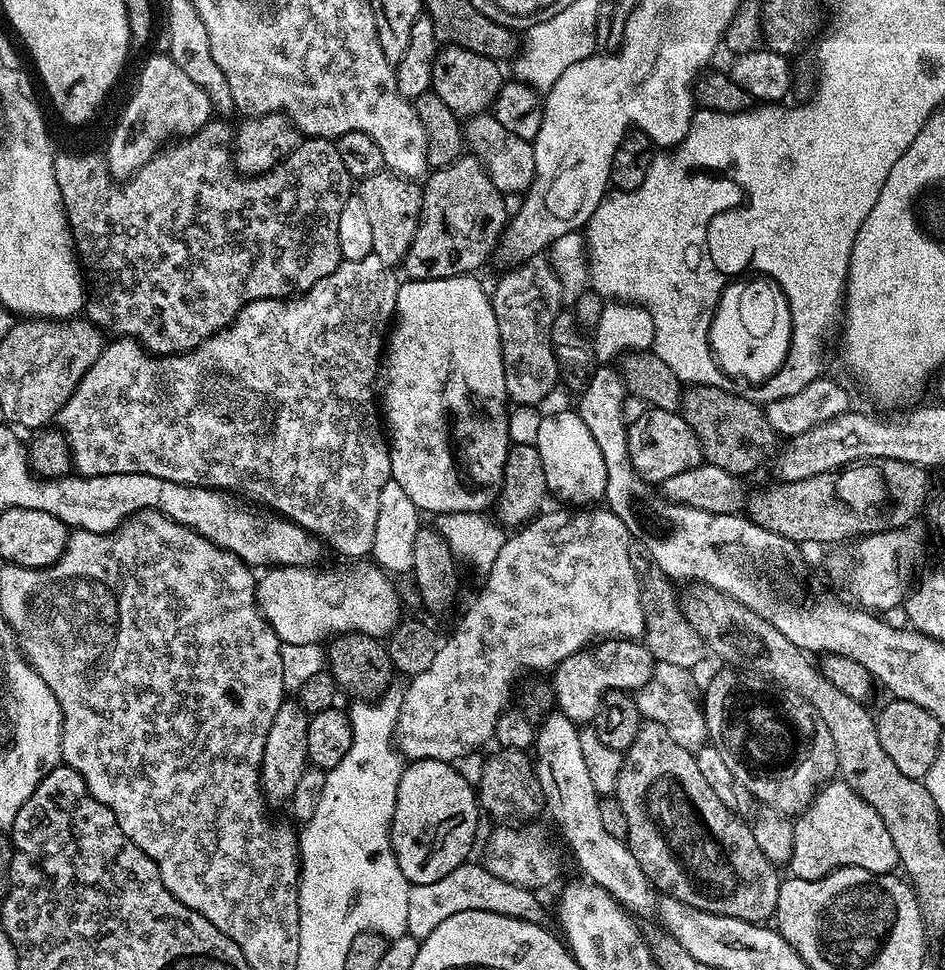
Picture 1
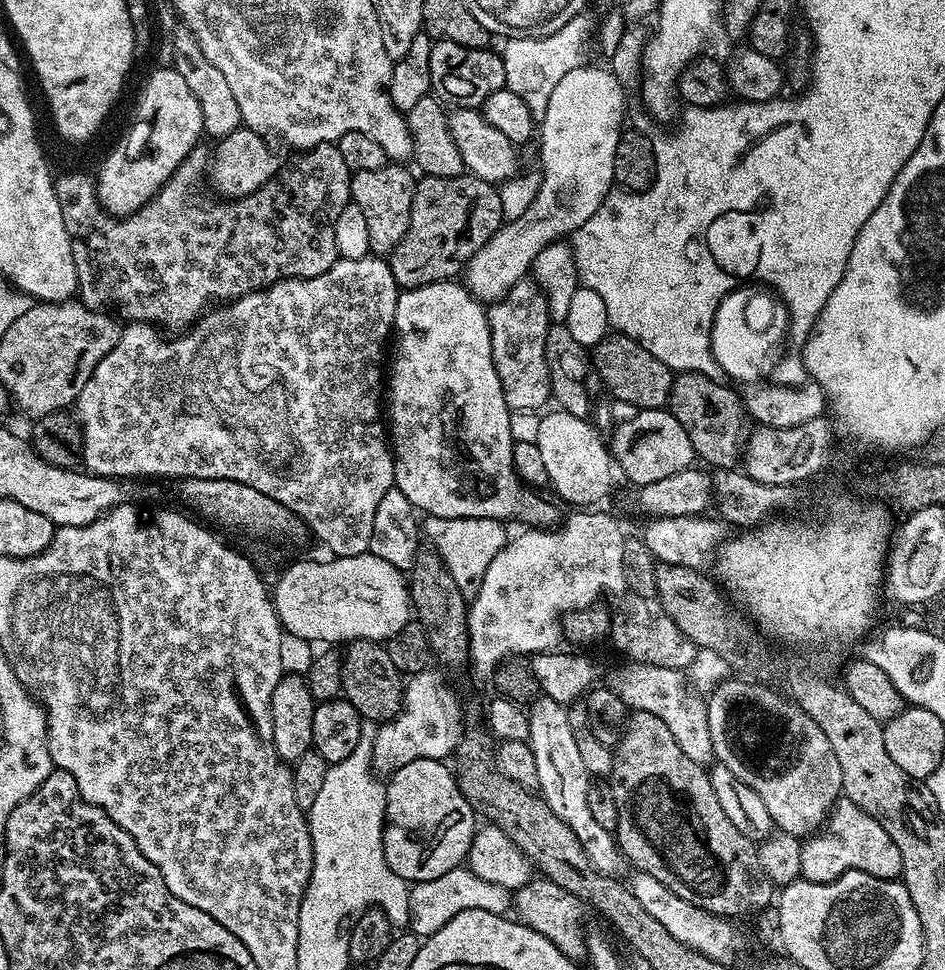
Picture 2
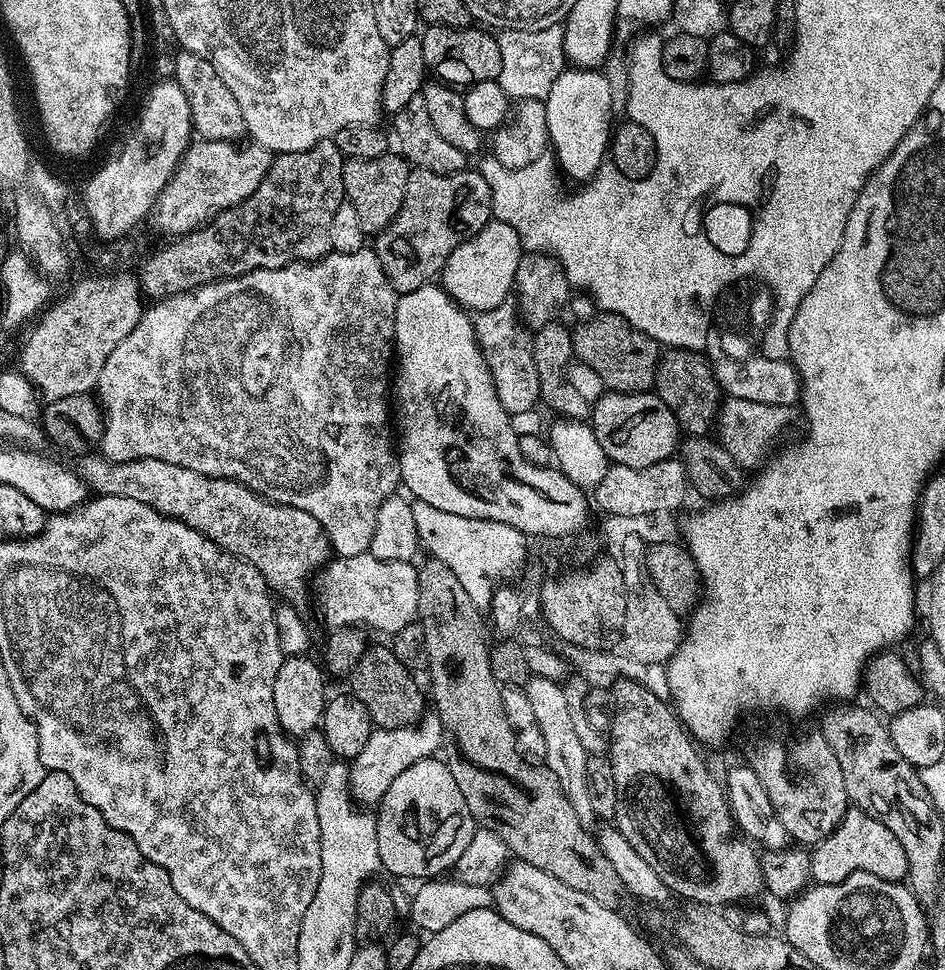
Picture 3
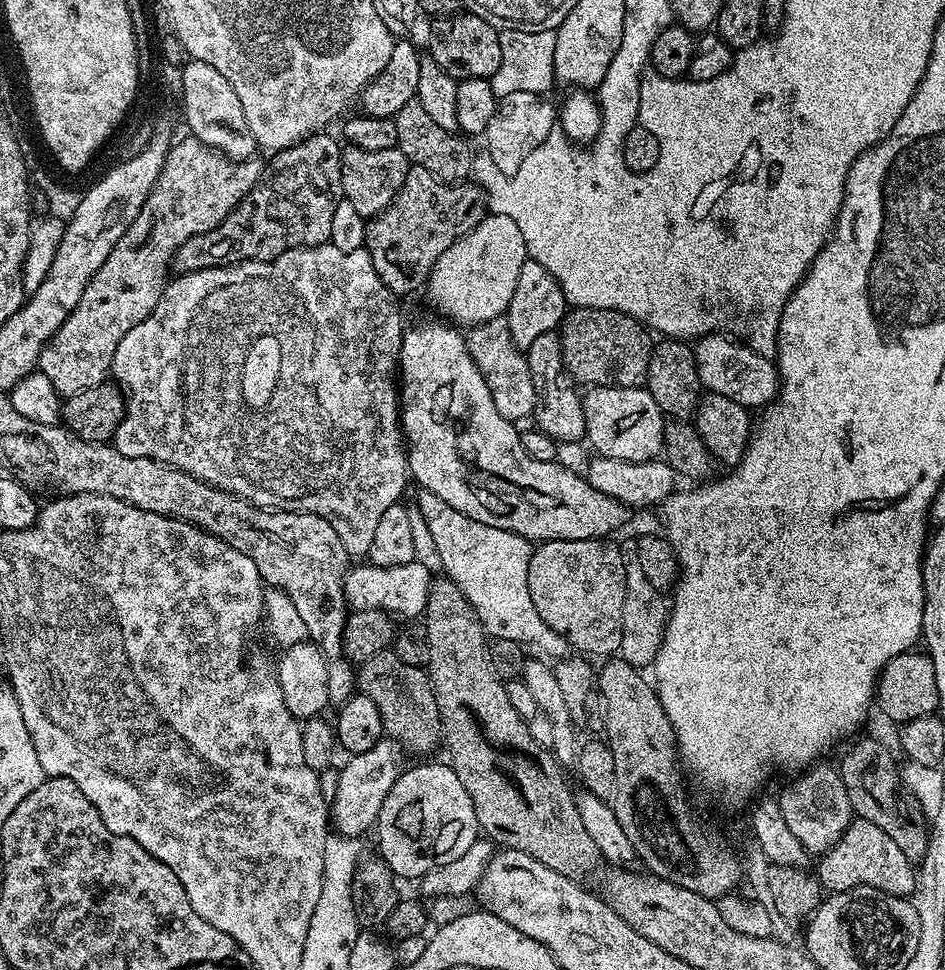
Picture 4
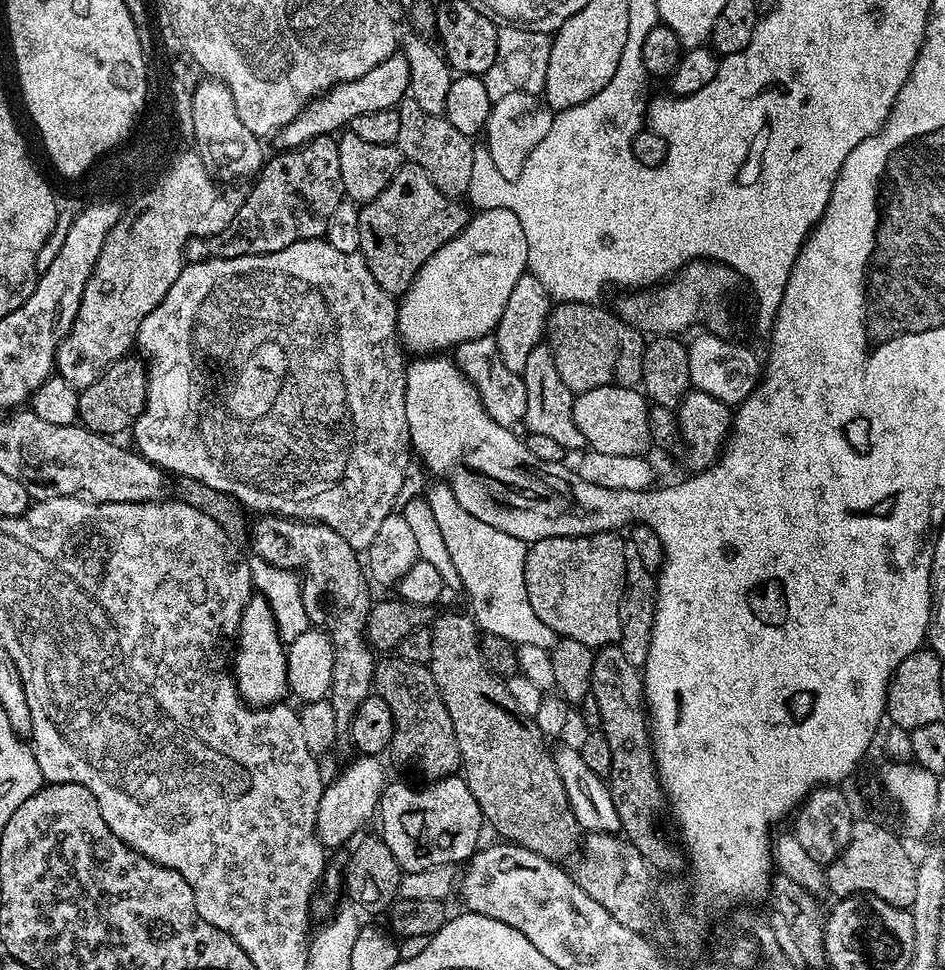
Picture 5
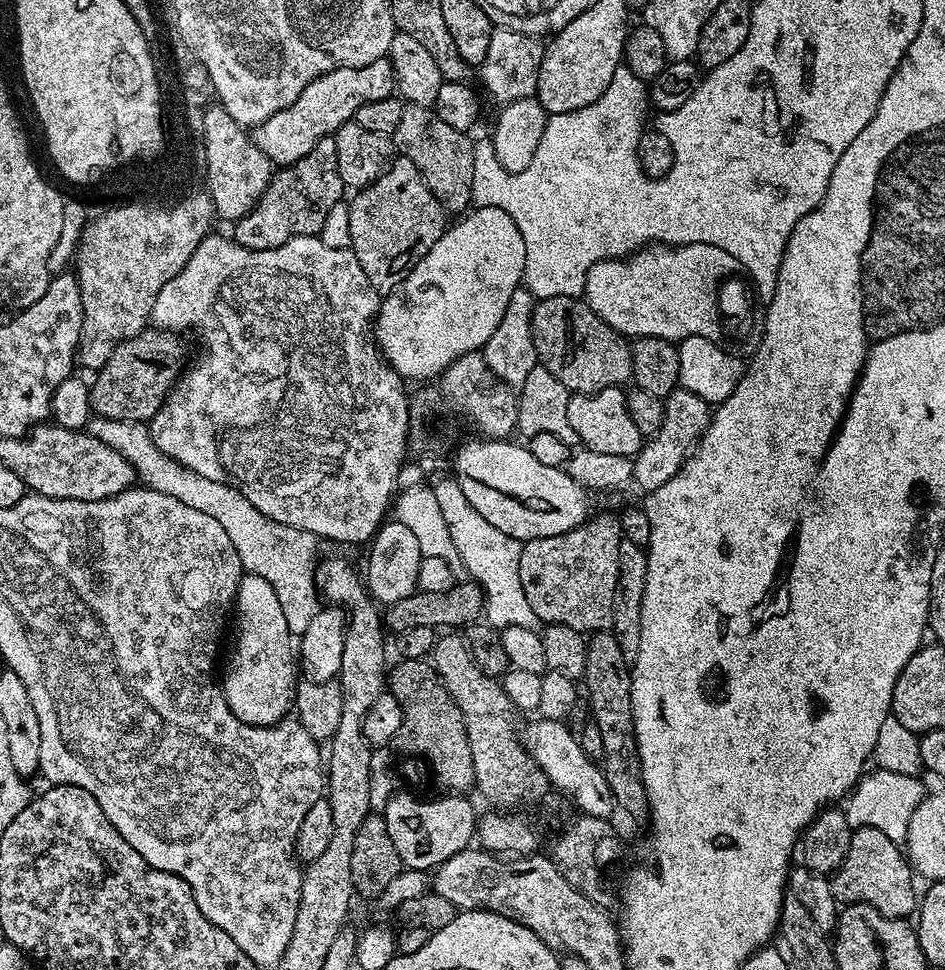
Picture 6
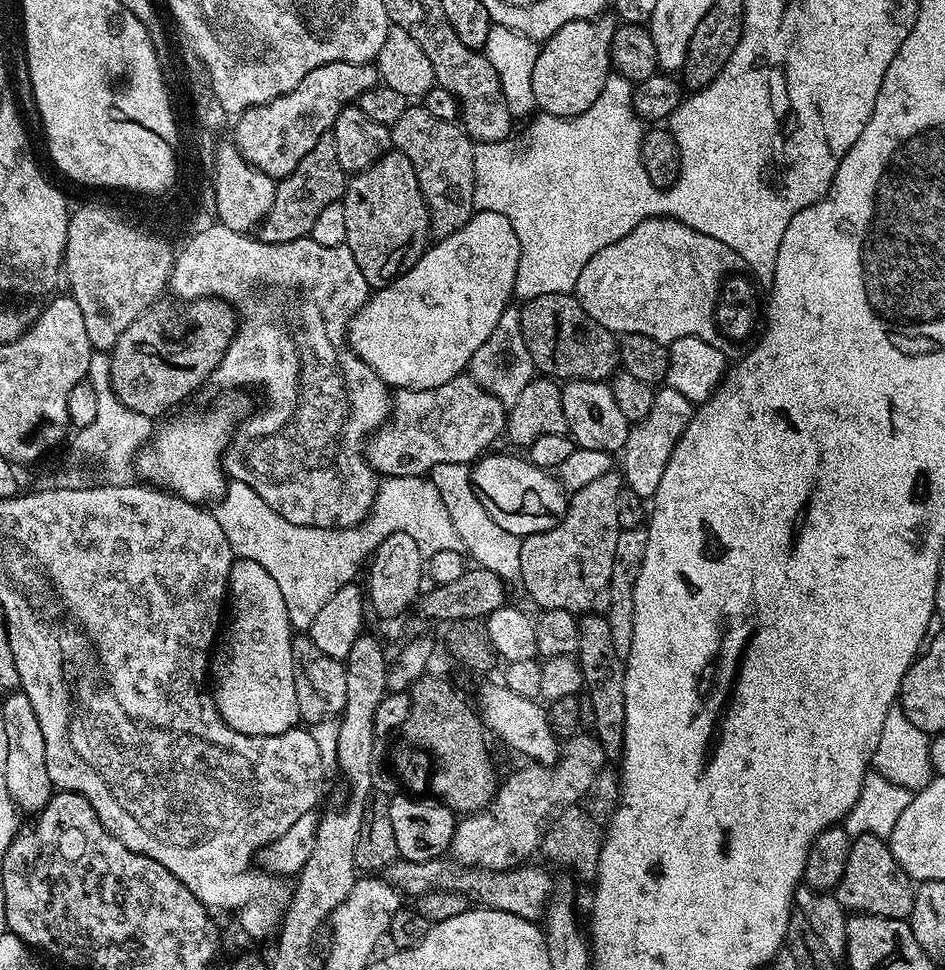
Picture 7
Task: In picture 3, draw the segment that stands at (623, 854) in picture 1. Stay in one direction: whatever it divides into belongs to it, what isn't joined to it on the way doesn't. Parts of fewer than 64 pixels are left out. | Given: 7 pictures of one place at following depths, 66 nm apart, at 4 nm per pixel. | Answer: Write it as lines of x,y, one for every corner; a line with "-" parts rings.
532,675
523,687
526,698
530,698
530,706
534,710
534,725
542,732
545,742
545,754
542,757
553,778
560,783
564,797
574,806
581,820
588,822
593,819
590,808
589,795
586,794
586,764
588,751
582,746
574,722
570,719
570,706
566,706
566,694
557,681
550,678

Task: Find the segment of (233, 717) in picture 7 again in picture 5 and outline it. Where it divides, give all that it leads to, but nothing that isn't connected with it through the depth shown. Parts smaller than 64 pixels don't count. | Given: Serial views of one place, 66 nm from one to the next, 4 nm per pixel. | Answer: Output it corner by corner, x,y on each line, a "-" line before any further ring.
254,594
250,602
246,602
246,610
242,610
240,630
234,637
234,659
230,668
236,677
236,689
247,704
279,704
289,695
286,642
278,632
270,602
264,596

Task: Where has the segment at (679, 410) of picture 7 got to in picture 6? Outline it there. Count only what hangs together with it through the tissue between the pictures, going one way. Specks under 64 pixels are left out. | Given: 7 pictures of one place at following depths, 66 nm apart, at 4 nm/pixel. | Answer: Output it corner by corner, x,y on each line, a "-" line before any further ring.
677,386
668,396
663,397
663,402
664,417
658,430
645,439
644,445
632,460
635,487
640,487
641,493
644,494
658,490
658,486
666,486
666,482
670,482
670,478
674,478
674,474
680,472
689,452
712,421
713,409
710,405
681,386

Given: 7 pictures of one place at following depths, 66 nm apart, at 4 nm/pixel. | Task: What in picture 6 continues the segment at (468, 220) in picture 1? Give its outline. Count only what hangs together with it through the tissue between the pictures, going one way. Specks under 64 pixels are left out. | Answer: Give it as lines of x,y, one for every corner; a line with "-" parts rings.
401,155
393,159
373,184
359,189
353,196
356,197
347,201
352,253
362,262
362,270
366,270
366,278
370,278
377,292
387,294
404,281
430,246
442,238
444,229
449,227
449,217
426,186
418,166

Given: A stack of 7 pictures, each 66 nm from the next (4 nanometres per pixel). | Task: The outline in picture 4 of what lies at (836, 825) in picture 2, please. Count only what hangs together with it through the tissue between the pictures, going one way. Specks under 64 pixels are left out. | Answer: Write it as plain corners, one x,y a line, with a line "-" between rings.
853,819
846,834
842,834
842,838
838,838
833,848
823,853
819,860
820,865
814,872
821,889
828,894
845,892
858,886
870,886
886,894
908,898
916,890
917,869
913,861
902,854
898,842
894,842
894,838
886,834
886,830
874,826
874,822
869,820

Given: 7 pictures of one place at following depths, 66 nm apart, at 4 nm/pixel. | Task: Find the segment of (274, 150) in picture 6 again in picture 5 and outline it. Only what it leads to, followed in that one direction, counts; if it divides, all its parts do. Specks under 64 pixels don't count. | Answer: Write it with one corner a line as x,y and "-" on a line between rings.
397,50
386,58
386,62
378,62
374,70
362,74
357,80
347,80
336,84
329,92
323,92
310,101
296,117
278,134
285,149
301,148
319,136
332,136
347,129
358,114
366,114
373,110
396,108
409,95
410,66
406,62
403,51

